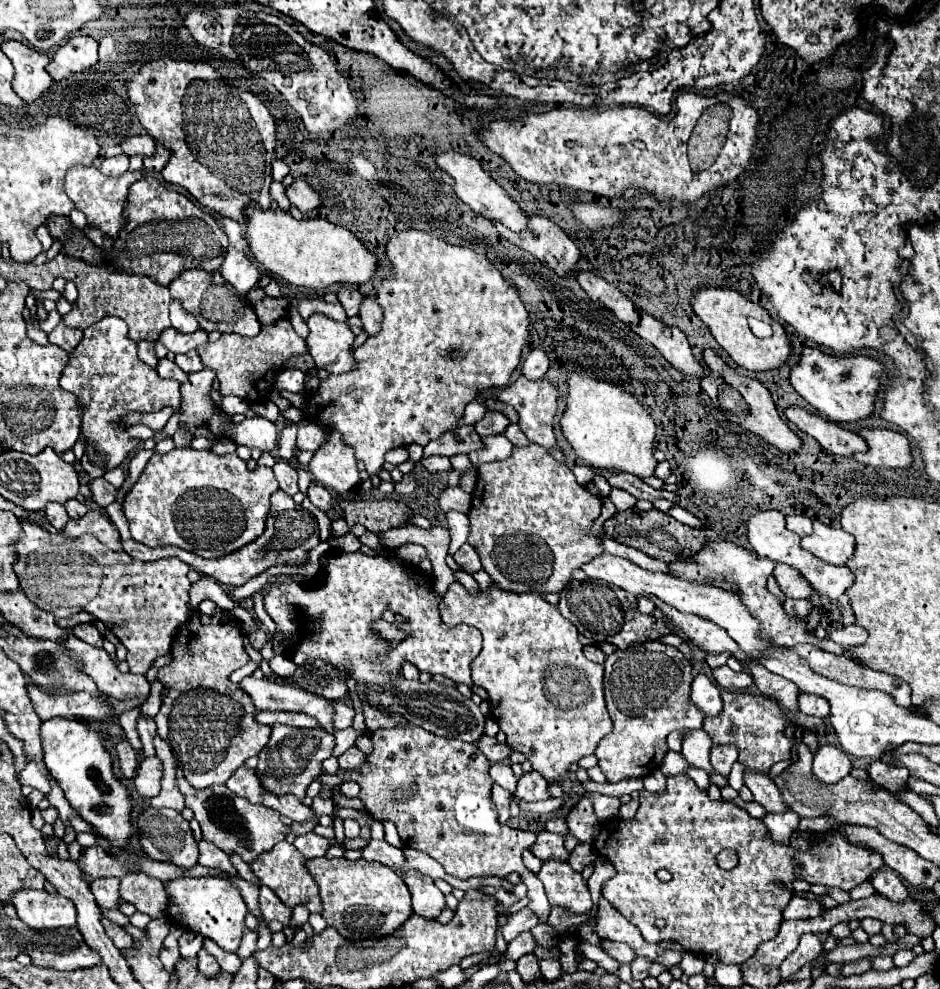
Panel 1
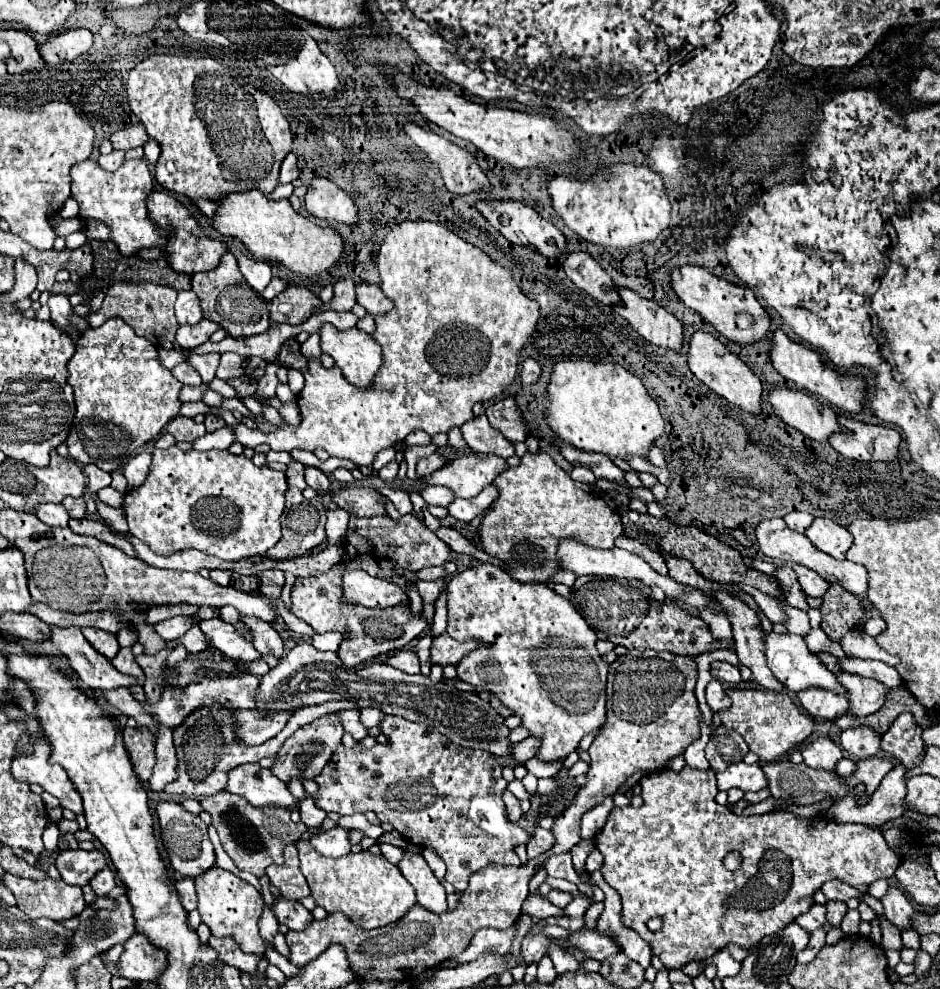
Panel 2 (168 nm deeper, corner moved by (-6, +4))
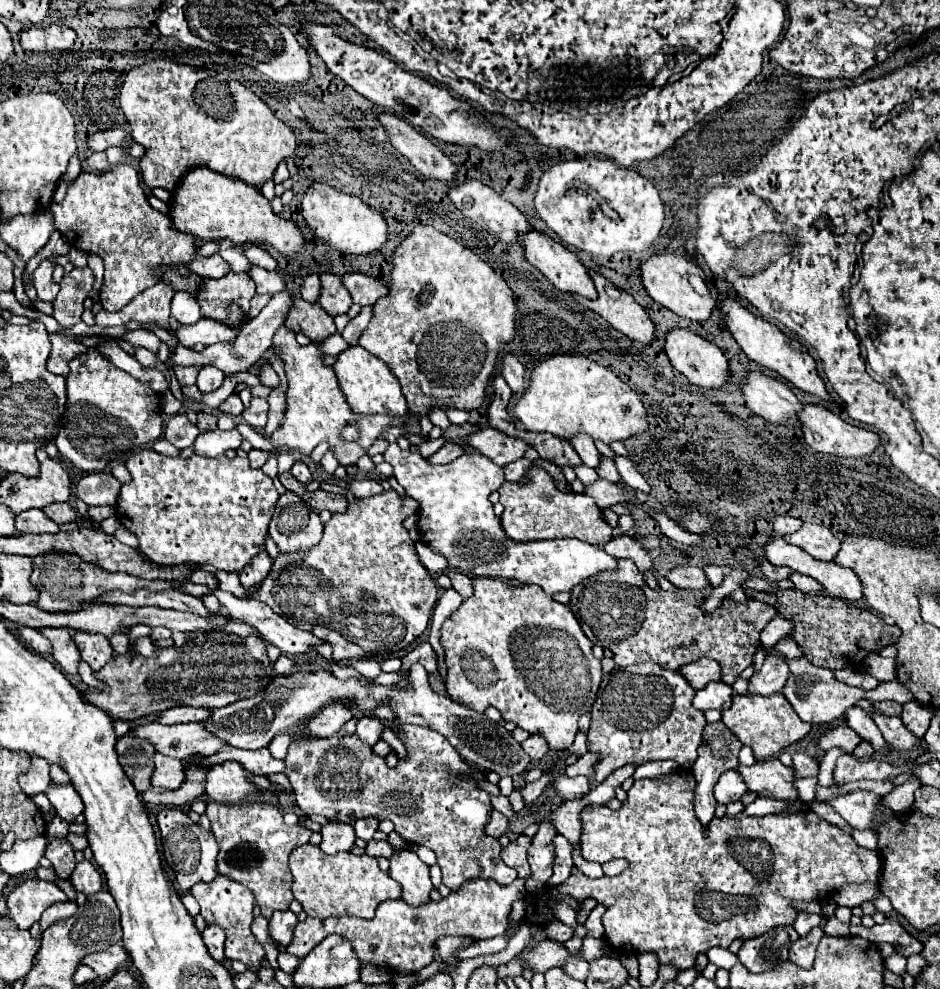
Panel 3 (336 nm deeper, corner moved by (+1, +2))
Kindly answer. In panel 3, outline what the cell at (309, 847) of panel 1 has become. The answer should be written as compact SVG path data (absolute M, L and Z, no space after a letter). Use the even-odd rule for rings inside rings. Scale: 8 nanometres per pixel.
M328 822L326 826L322 826L320 830L322 834L322 842L320 848L326 854L336 854L336 852L346 852L352 850L356 834L352 824L338 824L338 822Z

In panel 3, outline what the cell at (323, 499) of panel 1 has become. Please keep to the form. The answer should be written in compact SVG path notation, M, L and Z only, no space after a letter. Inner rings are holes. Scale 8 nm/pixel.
M296 462L290 472L292 472L292 476L294 476L298 482L302 482L302 484L308 484L308 482L312 480L312 472L308 470L308 466L306 466L304 462Z

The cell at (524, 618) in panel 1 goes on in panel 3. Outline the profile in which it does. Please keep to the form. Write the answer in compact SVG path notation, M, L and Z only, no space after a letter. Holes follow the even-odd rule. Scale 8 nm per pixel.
M474 578L474 594L446 618L440 640L446 650L446 690L450 698L474 710L496 706L504 720L512 720L530 734L546 738L550 750L564 750L574 742L580 716L590 712L596 700L602 668L600 660L592 654L592 642L566 604L556 602L534 584L512 586L506 580ZM528 658L542 658L544 666L540 662L528 662Z

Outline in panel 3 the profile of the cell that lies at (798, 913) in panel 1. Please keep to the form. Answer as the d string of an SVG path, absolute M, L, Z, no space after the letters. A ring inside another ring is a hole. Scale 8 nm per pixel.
M800 912L794 920L794 930L804 936L808 934L814 926L820 926L822 924L822 916L820 914L810 914L810 912Z

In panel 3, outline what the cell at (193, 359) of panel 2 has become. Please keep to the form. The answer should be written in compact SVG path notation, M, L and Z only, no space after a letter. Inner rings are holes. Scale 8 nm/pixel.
M202 366L200 372L198 372L198 388L202 392L212 392L216 390L224 380L224 372L218 370L216 366Z

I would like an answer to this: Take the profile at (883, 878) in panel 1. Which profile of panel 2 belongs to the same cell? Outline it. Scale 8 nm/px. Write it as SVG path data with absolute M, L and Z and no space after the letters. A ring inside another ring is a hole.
M891 886L887 896L881 900L885 906L885 918L897 926L899 930L911 930L911 920L913 920L913 904L907 900L907 896L903 894L903 890L899 886Z

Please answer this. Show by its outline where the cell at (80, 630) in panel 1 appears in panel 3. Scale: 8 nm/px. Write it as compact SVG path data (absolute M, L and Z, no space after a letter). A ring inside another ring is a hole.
M76 632L74 642L82 654L82 660L88 662L94 672L98 672L106 662L110 662L114 658L114 650L110 646L110 640L104 634Z

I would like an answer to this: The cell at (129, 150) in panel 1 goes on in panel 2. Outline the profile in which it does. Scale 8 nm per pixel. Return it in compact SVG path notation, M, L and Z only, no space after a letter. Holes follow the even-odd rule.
M133 124L133 126L125 128L125 130L113 132L109 136L109 140L111 140L115 150L131 150L131 148L143 146L149 140L149 136L147 136L147 132L145 132L145 128L141 124Z

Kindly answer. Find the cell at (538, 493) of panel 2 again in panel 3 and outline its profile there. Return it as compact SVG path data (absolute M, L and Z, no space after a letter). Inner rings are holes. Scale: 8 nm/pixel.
M530 466L524 476L526 482L504 482L498 490L500 504L504 506L500 522L502 522L502 530L510 540L534 542L534 540L576 536L582 542L600 546L612 538L612 526L604 520L602 510L596 506L596 500L592 496L558 490L550 474L540 466Z

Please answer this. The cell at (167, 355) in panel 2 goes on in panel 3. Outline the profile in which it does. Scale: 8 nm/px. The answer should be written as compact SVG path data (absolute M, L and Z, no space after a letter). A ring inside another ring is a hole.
M280 292L280 294L272 296L272 300L262 308L262 312L258 316L254 316L254 318L250 318L250 320L246 320L242 324L238 336L232 342L220 342L220 344L206 346L202 352L196 352L192 348L184 348L184 346L178 344L178 348L170 356L172 366L204 366L204 364L212 364L212 366L220 368L224 374L248 370L272 346L272 336L282 326L284 314L290 310L290 306L292 306L292 294L290 292Z

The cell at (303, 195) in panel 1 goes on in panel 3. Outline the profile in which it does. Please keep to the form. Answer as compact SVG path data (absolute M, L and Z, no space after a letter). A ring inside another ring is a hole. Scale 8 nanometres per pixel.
M312 184L302 198L302 216L306 224L314 230L318 238L328 242L340 252L346 254L370 254L384 246L388 236L388 226L380 212L374 212L360 198L334 190L328 184Z

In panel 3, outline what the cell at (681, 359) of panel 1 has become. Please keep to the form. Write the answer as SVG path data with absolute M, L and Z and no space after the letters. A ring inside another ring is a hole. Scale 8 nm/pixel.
M590 270L590 276L598 290L598 300L578 300L586 308L598 312L604 320L608 320L616 330L620 330L628 338L642 344L652 344L656 340L656 326L650 320L648 312L630 294L616 290L602 274Z

